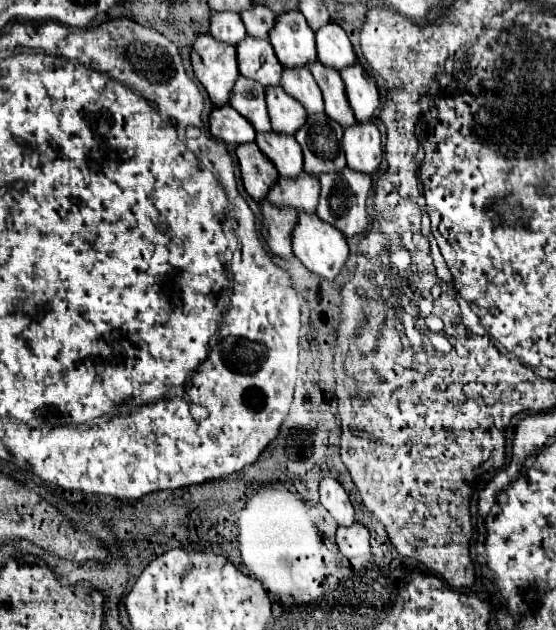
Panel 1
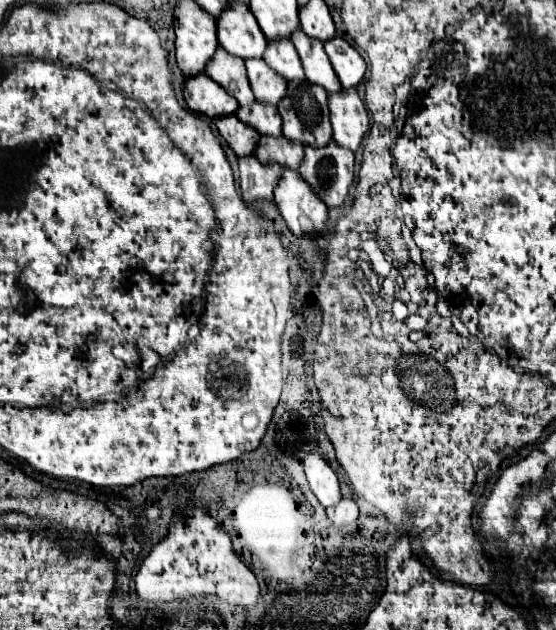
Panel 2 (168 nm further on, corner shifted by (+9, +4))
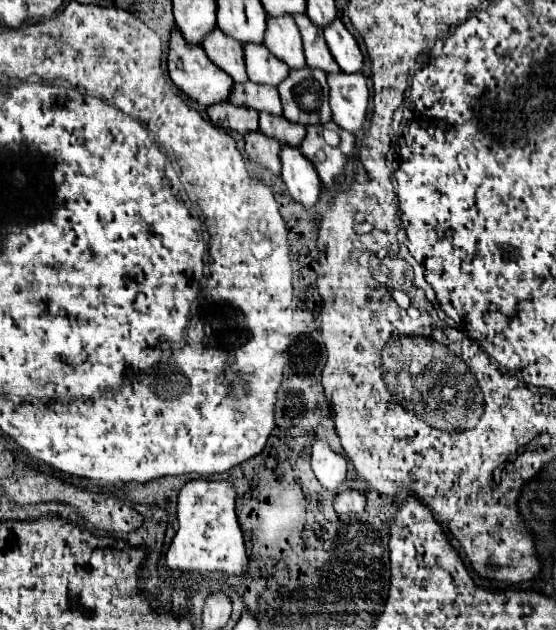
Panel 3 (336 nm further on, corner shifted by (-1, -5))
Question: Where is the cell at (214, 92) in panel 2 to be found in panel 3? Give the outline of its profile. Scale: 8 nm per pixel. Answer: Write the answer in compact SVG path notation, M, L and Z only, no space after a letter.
M176 29L172 33L172 39L170 39L170 53L168 53L168 73L170 73L170 79L174 81L174 85L184 91L192 101L196 101L200 107L212 107L216 103L226 103L230 101L228 95L232 93L232 87L234 87L234 81L224 73L220 71L206 55L204 55L204 49L202 47L190 47L184 37L180 35L180 31Z

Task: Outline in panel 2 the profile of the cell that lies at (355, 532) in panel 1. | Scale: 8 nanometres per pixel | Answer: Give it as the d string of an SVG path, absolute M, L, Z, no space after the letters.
M342 498L336 506L326 508L326 514L338 528L350 528L358 520L358 506L352 498Z

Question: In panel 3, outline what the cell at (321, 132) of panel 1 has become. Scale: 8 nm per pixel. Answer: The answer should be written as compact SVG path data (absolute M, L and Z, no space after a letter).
M320 69L290 71L288 79L278 87L284 117L292 123L310 127L326 125L332 121L332 111L328 105L328 81L326 73Z

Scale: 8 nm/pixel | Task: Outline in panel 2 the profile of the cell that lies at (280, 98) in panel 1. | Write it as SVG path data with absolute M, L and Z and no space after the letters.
M248 58L246 70L254 98L258 102L270 102L276 106L282 100L282 94L286 94L286 80L258 58Z

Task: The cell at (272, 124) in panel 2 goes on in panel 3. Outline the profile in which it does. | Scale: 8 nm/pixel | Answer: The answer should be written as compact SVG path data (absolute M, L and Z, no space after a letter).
M250 81L244 85L234 85L230 99L238 107L256 109L258 113L268 111L270 115L282 115L282 103L280 103L278 91L276 87L270 87L270 85L260 87Z

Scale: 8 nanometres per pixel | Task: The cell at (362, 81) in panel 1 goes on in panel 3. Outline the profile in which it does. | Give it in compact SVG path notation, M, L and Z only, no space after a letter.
M340 19L332 21L324 29L324 37L326 37L326 43L328 43L336 63L340 65L340 69L344 73L362 73L362 69L364 69L362 51L358 47L356 39L352 37L352 33L344 27L344 23Z

